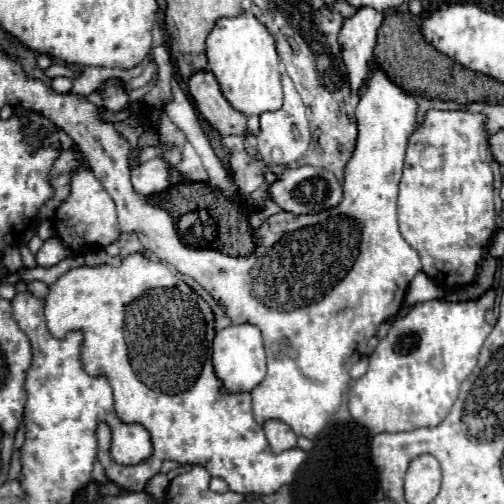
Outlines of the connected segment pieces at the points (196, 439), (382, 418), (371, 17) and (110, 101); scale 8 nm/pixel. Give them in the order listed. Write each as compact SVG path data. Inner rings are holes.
M134 253L134 255L128 255L122 259L122 265L120 267L110 267L110 265L98 265L98 267L76 267L76 269L70 269L68 273L64 273L56 283L50 285L50 291L46 295L46 325L50 329L50 333L54 337L64 337L66 331L72 331L72 329L80 329L84 333L84 345L82 345L82 361L84 361L84 369L92 375L106 375L110 385L112 385L112 391L114 391L114 407L116 407L116 415L120 417L120 421L124 423L138 423L142 425L148 433L150 433L150 439L152 439L152 455L138 463L138 465L120 465L116 463L112 457L110 457L110 443L108 443L108 437L106 437L106 427L100 429L100 439L98 439L98 459L100 463L104 465L104 471L108 475L108 479L112 479L116 485L120 485L122 489L126 491L142 491L144 485L148 483L150 477L154 477L158 471L160 471L160 463L166 461L166 459L172 459L172 461L178 461L178 463L194 463L194 465L202 465L206 467L206 471L212 475L212 477L220 477L228 483L228 487L234 491L234 493L274 493L276 489L280 489L282 485L290 485L294 481L294 473L298 471L300 463L306 459L306 453L302 449L290 449L282 455L276 455L272 451L268 451L268 441L264 441L264 433L260 431L260 425L254 421L252 417L252 403L250 403L250 393L230 393L224 389L222 381L218 379L216 371L214 371L214 365L212 365L212 341L214 341L214 335L216 335L216 329L214 329L214 315L212 315L212 309L210 305L198 295L198 303L194 301L194 291L182 281L178 279L166 265L162 265L160 261L150 261L148 257L144 257L142 253Z
M488 289L482 297L466 303L450 303L444 299L424 301L414 305L408 315L396 319L388 335L380 339L370 355L366 375L356 379L350 389L350 415L372 435L438 425L450 413L460 383L476 367L480 347L492 331L484 317L486 311L494 309L494 301L496 293L494 289ZM410 333L418 337L418 343L412 353L400 353L398 343Z
M360 7L354 15L346 17L340 29L340 47L342 57L348 67L348 79L352 89L360 89L366 81L368 61L376 45L376 31L382 25L384 13L372 7Z
M110 81L102 87L102 97L106 99L106 107L112 109L112 111L118 111L122 107L128 105L128 97L126 97L126 91L122 87L122 83L118 81Z

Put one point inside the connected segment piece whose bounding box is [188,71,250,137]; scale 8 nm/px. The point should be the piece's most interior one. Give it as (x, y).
(203, 87)

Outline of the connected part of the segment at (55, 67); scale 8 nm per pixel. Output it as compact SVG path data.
M60 63L53 64L48 71L46 71L46 75L50 75L50 78L55 78L55 77L69 77L71 79L75 79L80 75L80 71L76 71L74 69L70 69L66 65L62 65Z

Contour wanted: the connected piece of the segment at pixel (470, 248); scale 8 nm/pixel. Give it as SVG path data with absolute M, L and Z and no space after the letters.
M430 109L408 139L404 175L398 195L400 233L418 251L422 271L428 273L428 277L434 277L434 281L446 291L474 283L482 255L496 233L494 175L490 167L494 157L488 143L490 133L486 131L486 121L488 117L484 113Z

